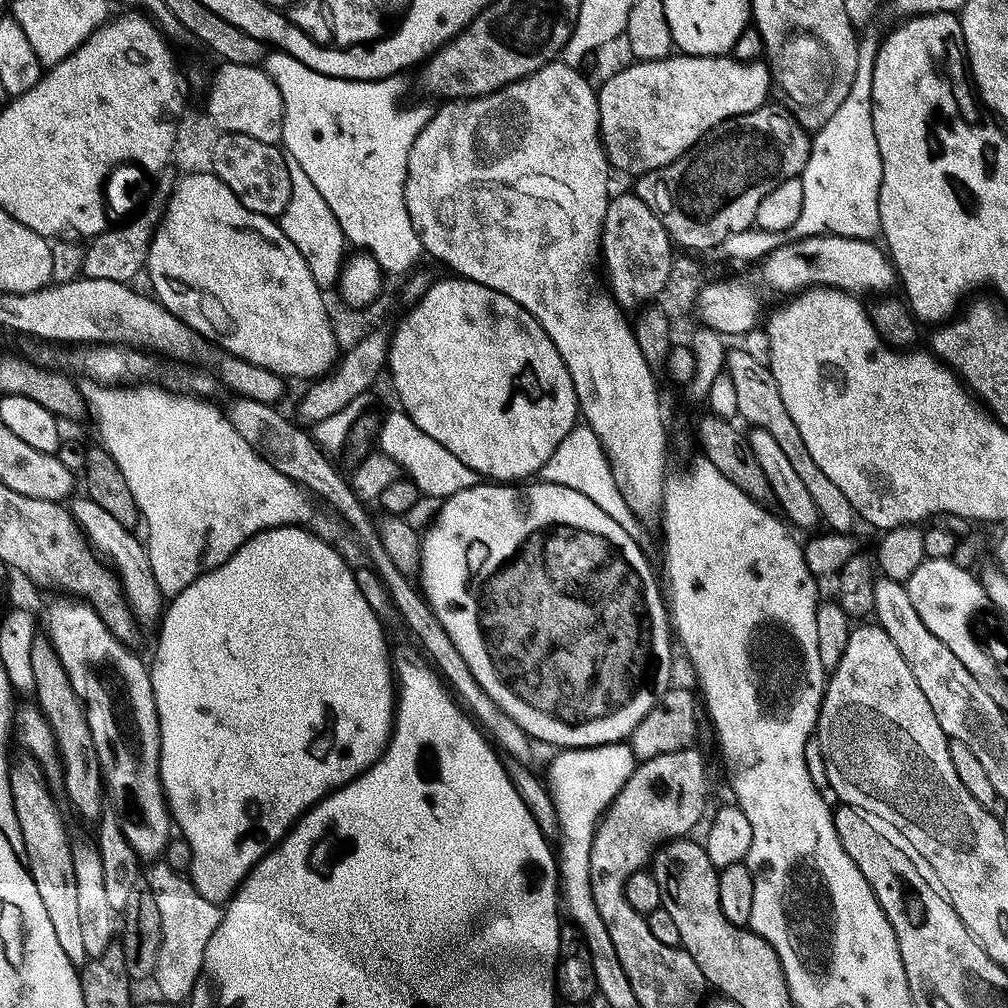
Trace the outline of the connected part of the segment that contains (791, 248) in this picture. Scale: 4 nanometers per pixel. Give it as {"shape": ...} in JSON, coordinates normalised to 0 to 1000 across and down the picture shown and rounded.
{"shape":[[[800,234],[793,238],[782,238],[781,240],[774,243],[773,246],[769,246],[767,250],[761,251],[758,254],[756,261],[753,263],[754,274],[758,277],[758,282],[766,290],[782,290],[778,292],[789,292],[797,290],[800,286],[833,286],[836,290],[844,290],[846,292],[854,292],[853,290],[873,290],[869,292],[877,292],[882,289],[881,286],[886,281],[890,281],[891,275],[889,268],[885,264],[884,257],[879,253],[878,247],[874,245],[872,241],[866,240],[865,238],[852,238],[851,236],[839,236],[838,234]]]}

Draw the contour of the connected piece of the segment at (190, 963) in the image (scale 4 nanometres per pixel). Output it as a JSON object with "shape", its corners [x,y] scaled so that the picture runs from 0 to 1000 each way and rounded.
{"shape":[[[164,855],[154,858],[151,865],[151,881],[155,884],[155,905],[159,908],[157,924],[159,930],[159,945],[157,946],[157,958],[153,969],[153,977],[157,983],[158,991],[166,992],[168,997],[182,997],[189,989],[190,979],[194,976],[194,971],[198,968],[198,959],[204,946],[204,938],[212,927],[212,923],[218,917],[220,901],[217,897],[204,895],[200,887],[190,878],[189,872],[186,868],[177,866],[170,862]]]}

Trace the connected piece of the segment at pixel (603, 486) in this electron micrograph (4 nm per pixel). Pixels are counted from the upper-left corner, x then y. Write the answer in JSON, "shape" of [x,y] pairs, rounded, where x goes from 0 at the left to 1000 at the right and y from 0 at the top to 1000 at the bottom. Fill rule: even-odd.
{"shape":[[[582,423],[567,425],[565,431],[562,431],[562,435],[554,438],[554,446],[550,446],[550,450],[546,450],[544,457],[536,463],[534,472],[541,480],[565,482],[565,486],[573,486],[573,490],[581,490],[581,494],[585,494],[589,502],[601,506],[601,510],[605,510],[605,514],[609,514],[613,522],[626,529],[632,527],[631,512],[625,506],[625,502],[621,502],[621,494],[617,494],[613,486],[603,451],[600,450],[599,443],[587,425]]]}

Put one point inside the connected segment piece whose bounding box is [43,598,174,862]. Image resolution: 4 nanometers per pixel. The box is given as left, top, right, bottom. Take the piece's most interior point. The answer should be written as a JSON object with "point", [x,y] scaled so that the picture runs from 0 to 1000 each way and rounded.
{"point":[114,682]}

